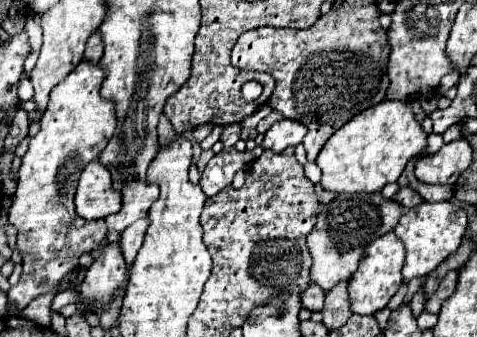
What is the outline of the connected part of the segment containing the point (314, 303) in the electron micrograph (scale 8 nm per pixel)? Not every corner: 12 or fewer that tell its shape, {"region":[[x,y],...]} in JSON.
{"region":[[310,284],[302,292],[302,304],[310,312],[320,312],[324,292]]}

